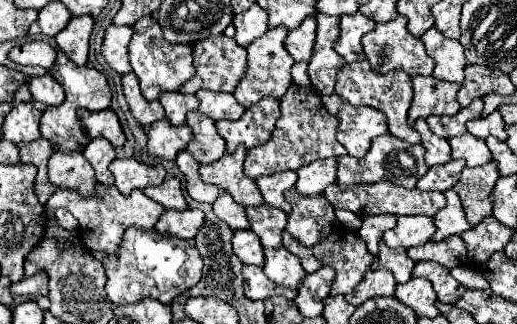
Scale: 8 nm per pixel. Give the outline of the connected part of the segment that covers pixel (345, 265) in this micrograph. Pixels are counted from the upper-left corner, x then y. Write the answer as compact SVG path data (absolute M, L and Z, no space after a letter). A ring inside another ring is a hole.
M332 232L312 248L314 256L336 270L332 296L350 294L364 280L366 270L372 266L374 256L366 250L364 240L354 232Z

